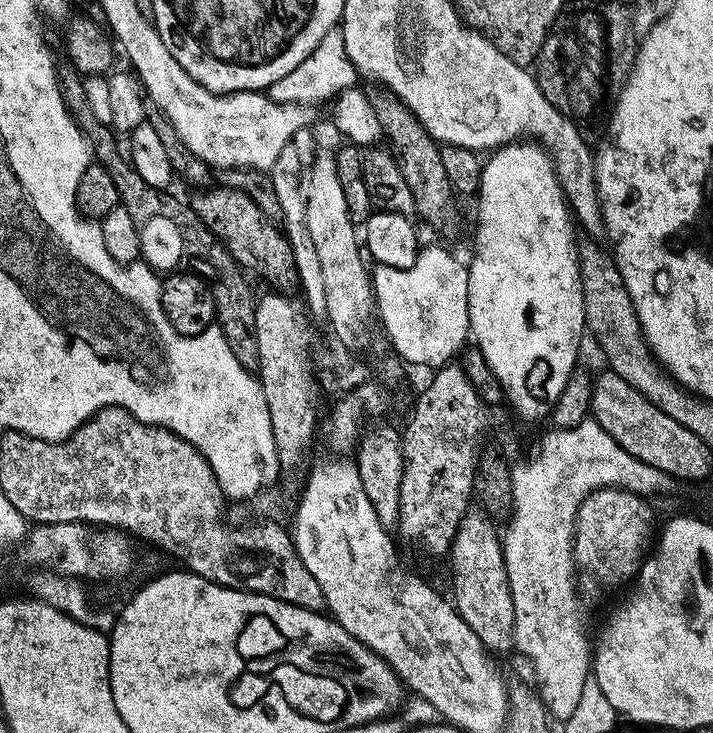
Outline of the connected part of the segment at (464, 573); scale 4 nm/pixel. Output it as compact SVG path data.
M479 510L464 515L452 540L452 593L456 613L470 626L478 642L489 653L512 652L514 638L514 598L506 574L504 545L497 525Z

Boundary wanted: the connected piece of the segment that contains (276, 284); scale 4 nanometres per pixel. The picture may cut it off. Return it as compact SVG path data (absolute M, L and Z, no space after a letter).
M209 186L193 191L190 205L198 214L200 224L208 227L213 237L226 246L226 250L249 273L257 272L275 291L292 294L297 291L300 279L290 250L288 237L244 193L225 186Z

